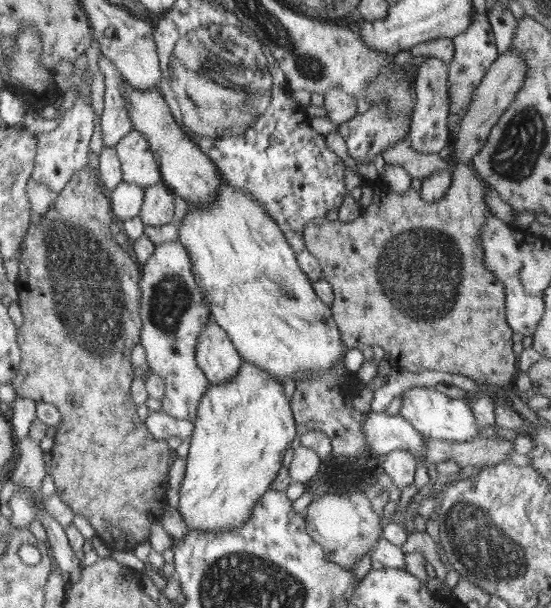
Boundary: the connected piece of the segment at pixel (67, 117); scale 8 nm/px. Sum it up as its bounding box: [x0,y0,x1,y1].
[32,92,95,194]

